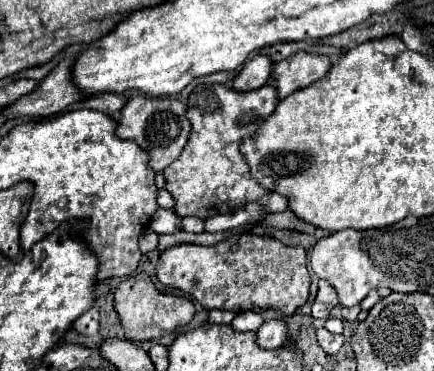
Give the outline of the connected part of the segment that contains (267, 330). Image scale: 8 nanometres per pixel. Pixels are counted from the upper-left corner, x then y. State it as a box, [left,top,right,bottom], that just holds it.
[256,320,286,350]

